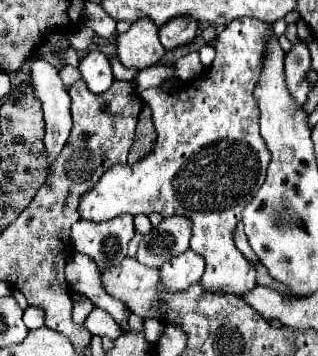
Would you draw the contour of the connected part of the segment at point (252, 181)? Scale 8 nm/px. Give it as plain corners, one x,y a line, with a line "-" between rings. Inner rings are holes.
233,20
225,26
225,30
217,36
215,50
217,56
209,68
205,68
199,78
189,82
181,82
179,88
171,88
169,92
161,88
149,88
141,94
141,100
149,102
153,110
153,124
157,130
157,140
153,150
131,166
113,166
109,168
97,186
83,196
79,212
83,220
105,222
121,214
145,214
159,212
163,218
169,216
185,216
193,224
193,252
199,252
207,266
201,278
203,288
207,292
231,292
245,294
255,288
255,266
245,260
245,256
233,244
235,224
241,220
243,208
253,200
259,186
265,182
267,166
271,160
271,152
263,144
259,134
259,108
255,102
255,88
263,68
263,56
267,52
267,36
271,36
273,28
263,20

